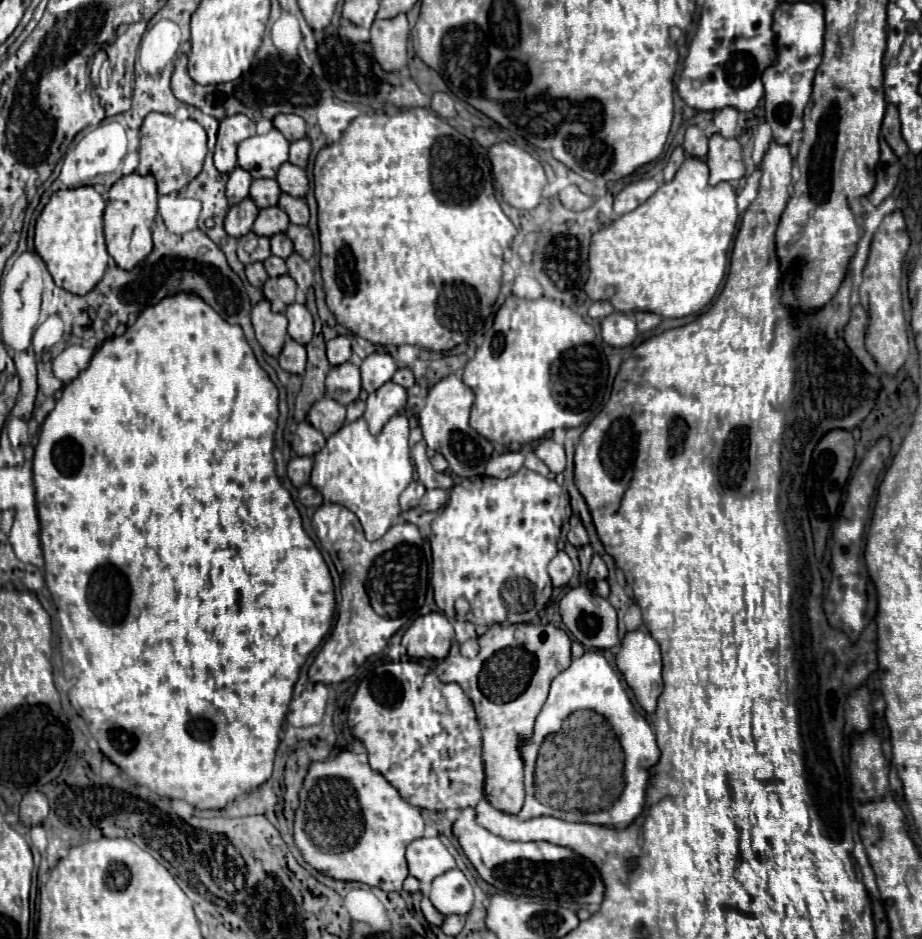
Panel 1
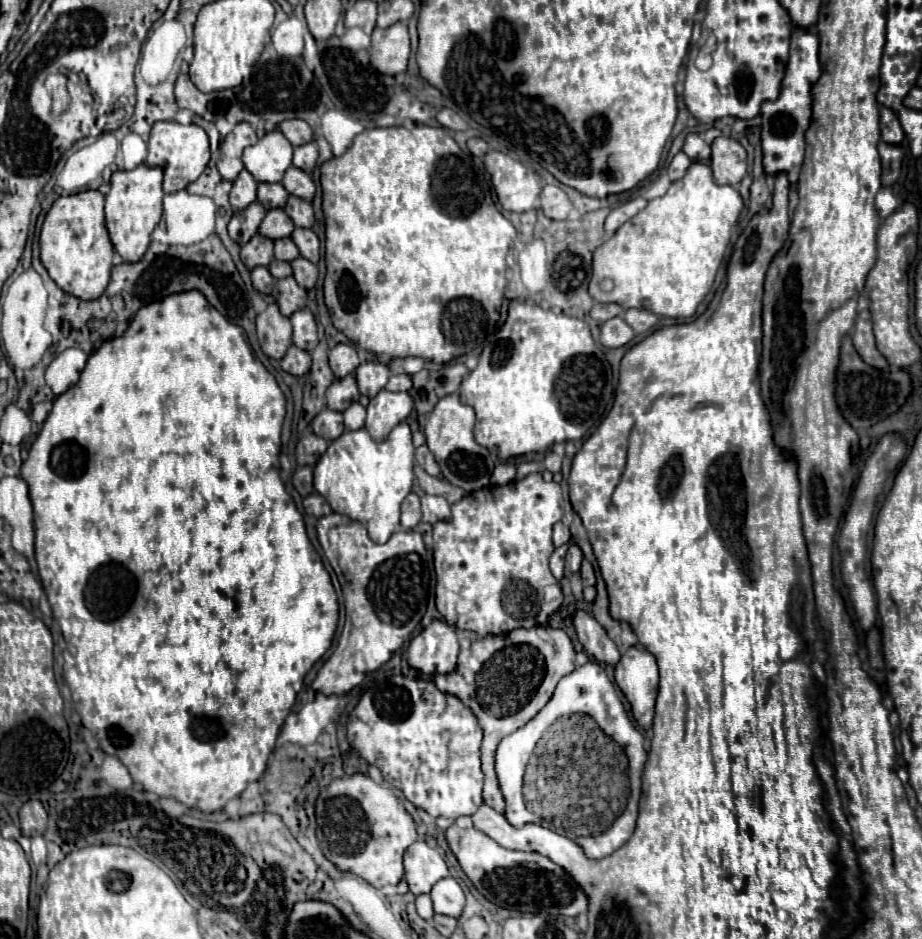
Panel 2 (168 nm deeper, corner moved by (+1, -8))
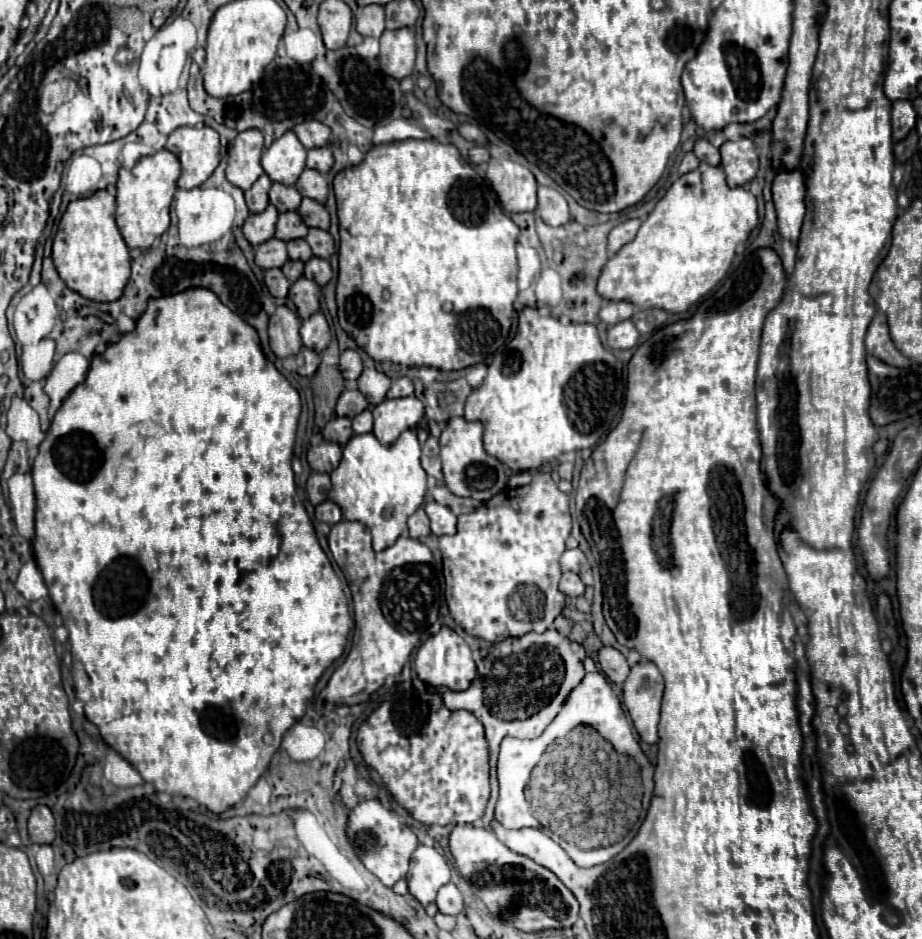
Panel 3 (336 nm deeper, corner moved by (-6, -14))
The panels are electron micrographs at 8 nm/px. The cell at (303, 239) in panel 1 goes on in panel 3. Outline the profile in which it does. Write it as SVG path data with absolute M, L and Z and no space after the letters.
M310 228L306 242L310 244L314 256L318 258L330 258L334 252L334 238L330 236L330 232L320 230L320 228Z

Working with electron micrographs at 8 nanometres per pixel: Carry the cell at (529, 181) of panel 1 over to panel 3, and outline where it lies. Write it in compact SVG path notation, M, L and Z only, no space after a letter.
M490 158L486 168L486 178L490 180L504 212L534 212L536 210L536 178L534 174L514 162L504 158Z

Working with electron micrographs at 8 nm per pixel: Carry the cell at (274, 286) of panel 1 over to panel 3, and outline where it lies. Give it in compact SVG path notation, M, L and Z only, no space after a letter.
M302 276L290 286L288 298L296 304L300 318L308 318L320 308L320 286Z

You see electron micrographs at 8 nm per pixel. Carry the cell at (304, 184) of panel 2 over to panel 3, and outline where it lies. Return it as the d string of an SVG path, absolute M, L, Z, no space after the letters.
M306 168L300 174L300 178L296 182L296 190L302 196L312 198L312 200L316 200L320 204L324 204L326 198L328 198L328 182L326 182L326 178L318 170L312 170L312 168Z

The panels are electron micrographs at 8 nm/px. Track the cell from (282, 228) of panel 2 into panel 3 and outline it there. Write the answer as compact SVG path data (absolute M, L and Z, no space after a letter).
M284 212L276 224L276 238L288 242L294 238L304 238L308 234L308 226L300 218L298 212Z

